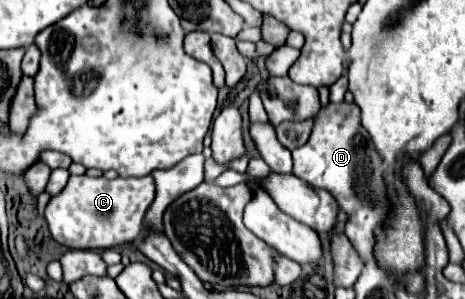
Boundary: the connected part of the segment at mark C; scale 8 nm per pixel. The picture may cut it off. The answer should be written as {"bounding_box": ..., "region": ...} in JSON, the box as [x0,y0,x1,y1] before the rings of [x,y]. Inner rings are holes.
{"bounding_box":[46,176,154,250],"region":[[[70,176],[66,188],[46,206],[46,220],[56,242],[68,248],[104,250],[126,242],[134,242],[142,232],[142,220],[154,200],[154,180],[144,178],[114,178],[106,180],[90,176]]]}

